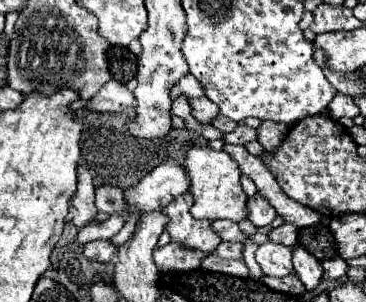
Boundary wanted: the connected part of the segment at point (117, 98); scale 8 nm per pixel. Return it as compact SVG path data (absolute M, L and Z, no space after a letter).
M116 80L106 82L86 104L86 110L90 112L122 112L130 106L134 106L136 98L128 88Z

